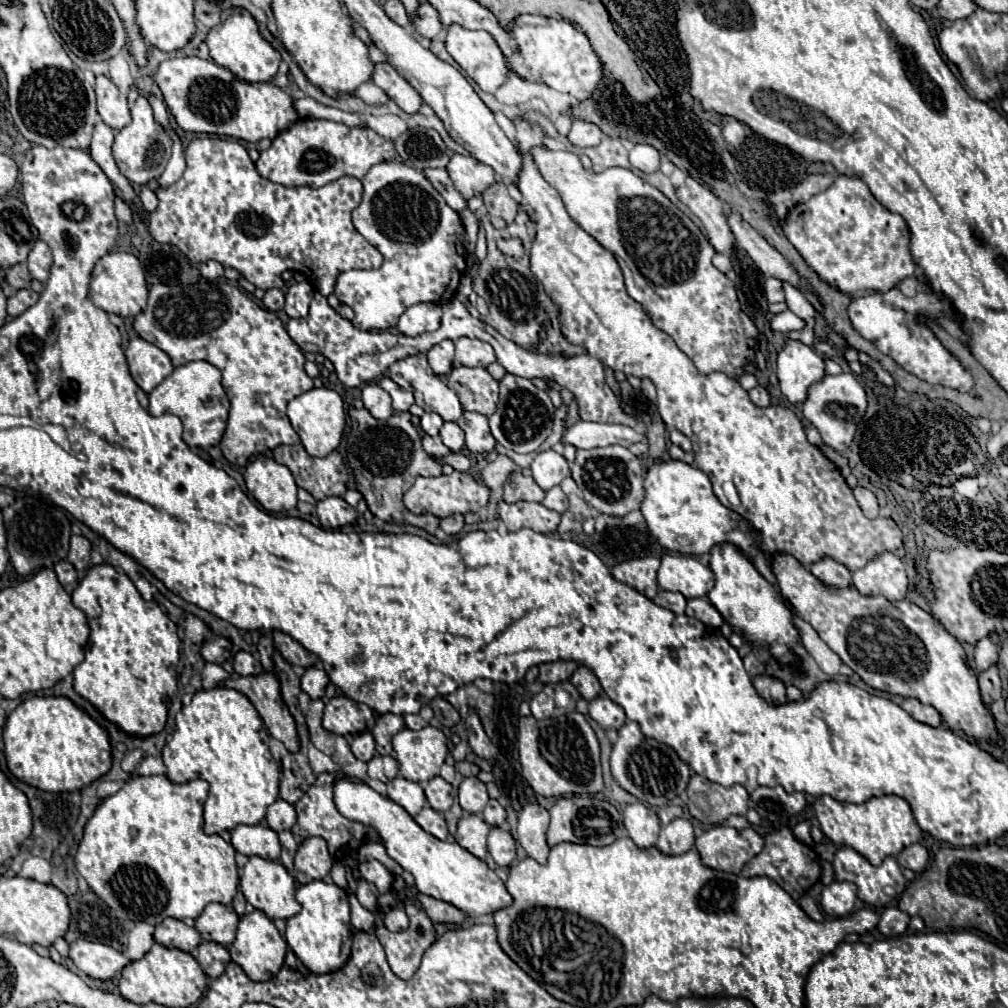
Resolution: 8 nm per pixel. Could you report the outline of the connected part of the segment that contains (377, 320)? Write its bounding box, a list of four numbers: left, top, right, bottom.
[335,162,467,330]

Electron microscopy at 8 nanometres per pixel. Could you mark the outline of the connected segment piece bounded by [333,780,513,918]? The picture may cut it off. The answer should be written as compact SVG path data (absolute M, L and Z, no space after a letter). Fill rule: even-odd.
M339 780L335 782L333 792L335 806L345 818L373 826L381 834L387 854L415 876L415 888L421 894L449 902L463 914L469 914L469 918L495 914L497 910L513 904L513 898L505 890L505 884L483 860L469 854L457 842L441 842L433 838L431 834L421 830L421 826L417 826L417 822L401 806L377 794L371 786Z

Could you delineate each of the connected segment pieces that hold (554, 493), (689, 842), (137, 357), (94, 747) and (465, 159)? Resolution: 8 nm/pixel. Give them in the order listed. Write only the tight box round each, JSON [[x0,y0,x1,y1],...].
[[543,486,569,514],[655,818,695,856],[125,338,173,394],[3,696,111,792],[447,154,495,200]]

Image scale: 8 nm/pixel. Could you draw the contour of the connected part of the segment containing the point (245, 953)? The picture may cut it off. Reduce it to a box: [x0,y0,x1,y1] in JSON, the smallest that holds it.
[229,910,287,982]

